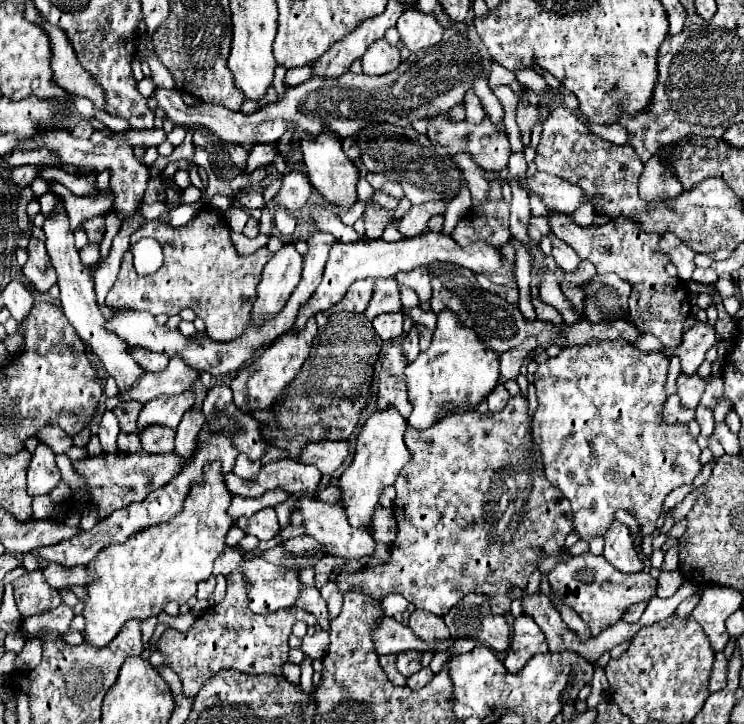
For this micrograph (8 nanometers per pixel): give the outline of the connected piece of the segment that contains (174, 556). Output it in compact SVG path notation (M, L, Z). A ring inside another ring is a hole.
M215 460L203 468L203 484L191 486L183 510L173 520L143 528L127 542L103 548L87 564L87 572L97 574L99 580L87 586L85 642L107 646L129 620L147 620L163 612L167 602L185 604L195 596L197 584L211 576L213 562L225 550L225 536L233 526L233 518L227 516L231 498L219 460Z

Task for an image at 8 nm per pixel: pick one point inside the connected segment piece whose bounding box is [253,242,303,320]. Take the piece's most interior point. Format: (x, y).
(283, 272)

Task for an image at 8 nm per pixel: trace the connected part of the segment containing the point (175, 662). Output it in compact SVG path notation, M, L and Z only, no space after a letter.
M239 570L227 580L227 594L221 604L207 610L207 616L195 620L187 632L165 630L159 638L157 650L165 656L165 666L169 666L183 684L183 694L193 698L201 686L213 678L219 670L239 670L245 674L273 674L283 676L283 666L289 662L289 636L297 620L313 626L315 616L299 610L285 608L269 614L253 614L247 608L247 592Z

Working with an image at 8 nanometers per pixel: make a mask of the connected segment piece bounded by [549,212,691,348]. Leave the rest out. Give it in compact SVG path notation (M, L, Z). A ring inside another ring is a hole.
M551 212L549 224L555 236L559 236L565 244L569 244L581 260L589 260L595 264L597 274L617 274L621 280L627 280L633 286L633 294L629 300L625 320L633 322L641 334L653 334L657 336L663 346L677 348L683 342L683 322L691 312L689 304L689 290L685 282L681 282L677 276L669 276L665 272L665 264L669 262L667 256L657 252L659 234L645 234L635 228L635 224L619 220L609 220L603 226L577 226L571 222L569 214L557 214Z

